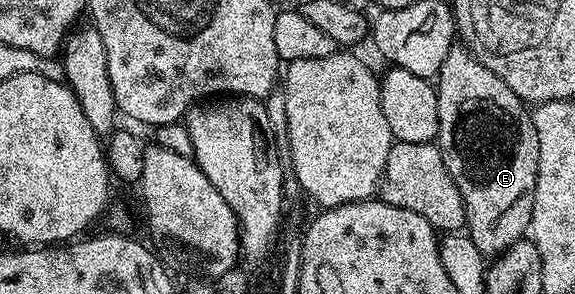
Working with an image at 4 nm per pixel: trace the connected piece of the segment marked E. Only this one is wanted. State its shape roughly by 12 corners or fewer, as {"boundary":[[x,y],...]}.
{"boundary":[[460,43],[436,142],[486,258],[524,238],[532,114]]}

